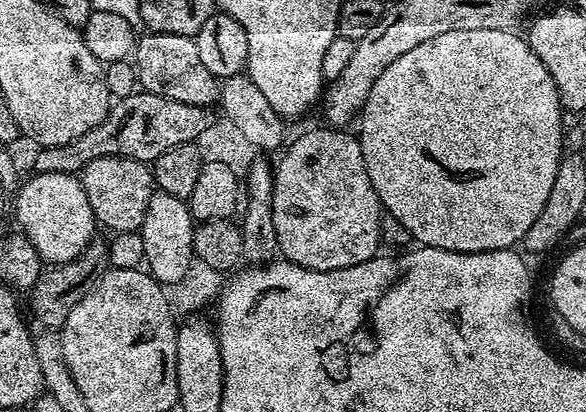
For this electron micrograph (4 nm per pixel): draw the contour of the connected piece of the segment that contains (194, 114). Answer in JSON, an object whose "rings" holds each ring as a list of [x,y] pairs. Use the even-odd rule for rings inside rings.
{"rings":[[[149,90],[115,99],[108,107],[108,114],[90,132],[82,132],[78,140],[70,144],[45,146],[38,152],[35,173],[62,172],[79,175],[92,160],[99,157],[128,157],[142,163],[151,164],[162,152],[178,148],[178,144],[195,142],[206,128],[210,127],[214,114],[207,106],[182,104],[182,100],[170,100],[161,94],[151,94]]]}

